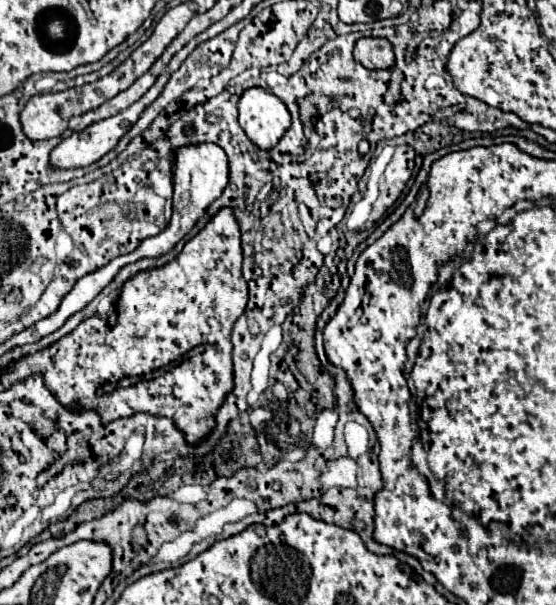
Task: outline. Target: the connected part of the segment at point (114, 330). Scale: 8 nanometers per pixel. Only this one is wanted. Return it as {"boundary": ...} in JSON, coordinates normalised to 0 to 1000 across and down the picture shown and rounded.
{"boundary":[[[401,344],[394,347],[394,354],[387,360],[379,360],[372,367],[372,374],[333,403],[333,410],[326,413],[326,420],[297,436],[286,446],[264,446],[254,450],[246,456],[239,456],[236,463],[228,463],[210,489],[207,499],[207,539],[196,536],[196,522],[192,526],[160,526],[153,532],[146,532],[128,552],[121,552],[117,559],[110,559],[106,565],[92,569],[88,575],[67,582],[63,588],[49,588],[38,595],[38,628],[52,625],[52,618],[74,618],[81,625],[81,638],[88,638],[88,645],[99,648],[99,658],[124,674],[142,674],[142,678],[171,678],[182,688],[182,701],[192,704],[203,694],[214,691],[232,691],[246,681],[264,681],[275,688],[297,688],[308,691],[315,698],[315,704],[329,714],[333,731],[336,734],[362,734],[369,727],[372,717],[383,714],[387,704],[387,684],[390,684],[390,671],[397,671],[397,664],[405,661],[405,651],[412,651],[412,645],[419,645],[419,602],[415,602],[415,542],[423,536],[423,529],[441,516],[444,506],[444,466],[433,456],[433,433],[437,433],[437,420],[433,420],[433,393],[430,393],[430,370],[415,350],[415,344]]]}

